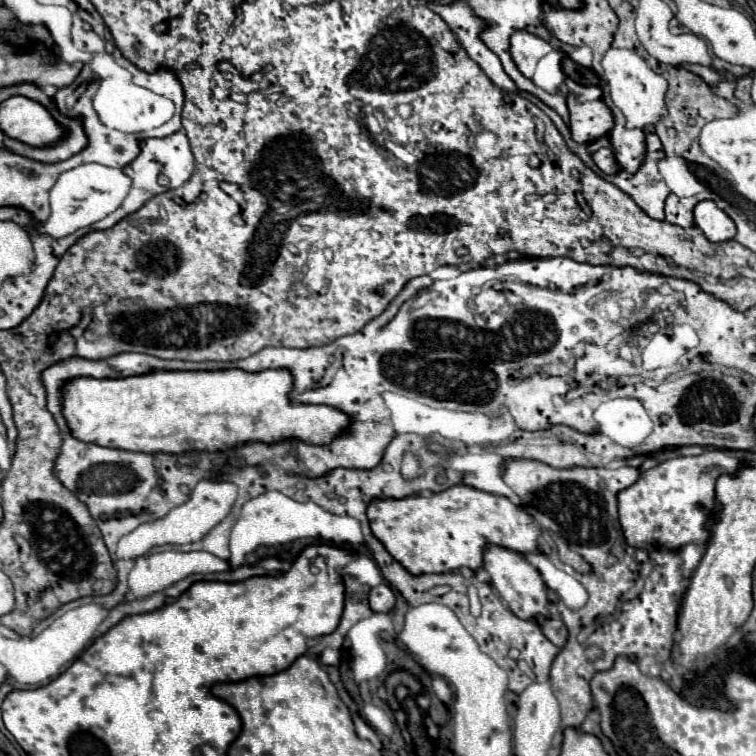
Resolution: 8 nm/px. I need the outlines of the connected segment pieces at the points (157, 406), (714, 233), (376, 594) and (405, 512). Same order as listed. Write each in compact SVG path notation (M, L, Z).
M225 368L225 370L151 370L147 374L139 376L127 376L127 378L71 378L61 386L61 406L63 406L63 416L65 422L71 430L71 434L81 440L81 442L93 442L97 446L105 448L119 448L119 450L131 450L131 452L145 452L145 454L183 454L183 452L219 452L219 450L229 450L235 446L243 446L247 442L265 442L265 444L277 444L281 440L297 438L301 442L309 442L313 446L329 444L337 434L343 434L349 430L349 414L341 414L341 410L333 406L313 406L313 404L295 404L289 400L289 394L293 392L293 374L289 370L261 370L257 374L249 374L245 370L237 368Z
M703 200L695 206L695 224L705 232L711 242L731 240L737 232L735 222L713 200Z
M383 582L369 592L369 606L373 612L389 612L395 606L395 592L393 588Z
M465 484L429 496L375 498L369 502L367 516L373 534L411 574L451 572L461 566L475 570L483 562L487 542L521 554L539 550L539 528L521 508L503 496L481 492Z

